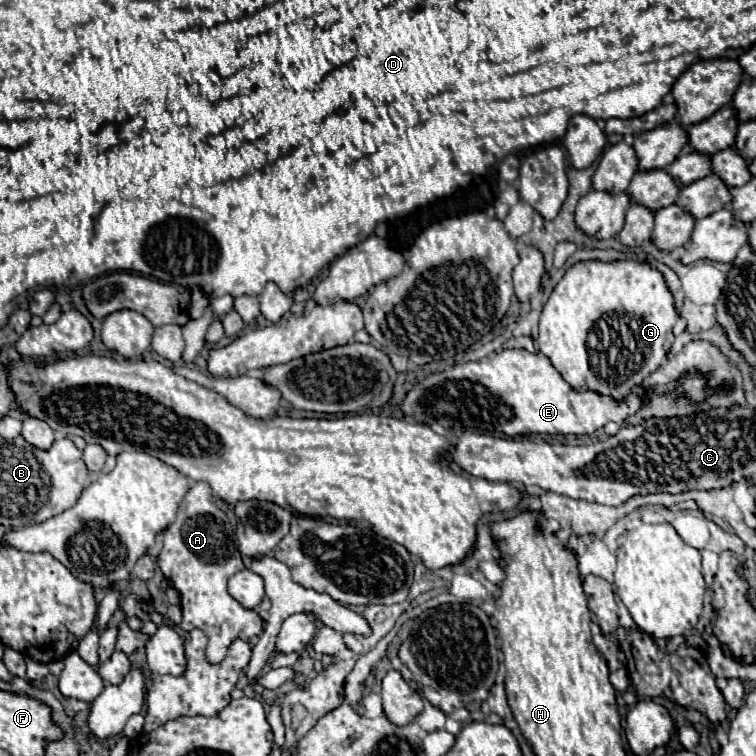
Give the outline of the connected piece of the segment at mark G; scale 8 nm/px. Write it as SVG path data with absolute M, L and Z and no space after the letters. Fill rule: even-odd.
M598 260L578 262L566 270L564 278L556 284L542 308L538 348L550 358L552 366L574 390L592 390L602 396L622 400L664 362L674 342L672 326L676 318L678 314L674 310L672 292L656 268L634 260L618 260L612 264Z

